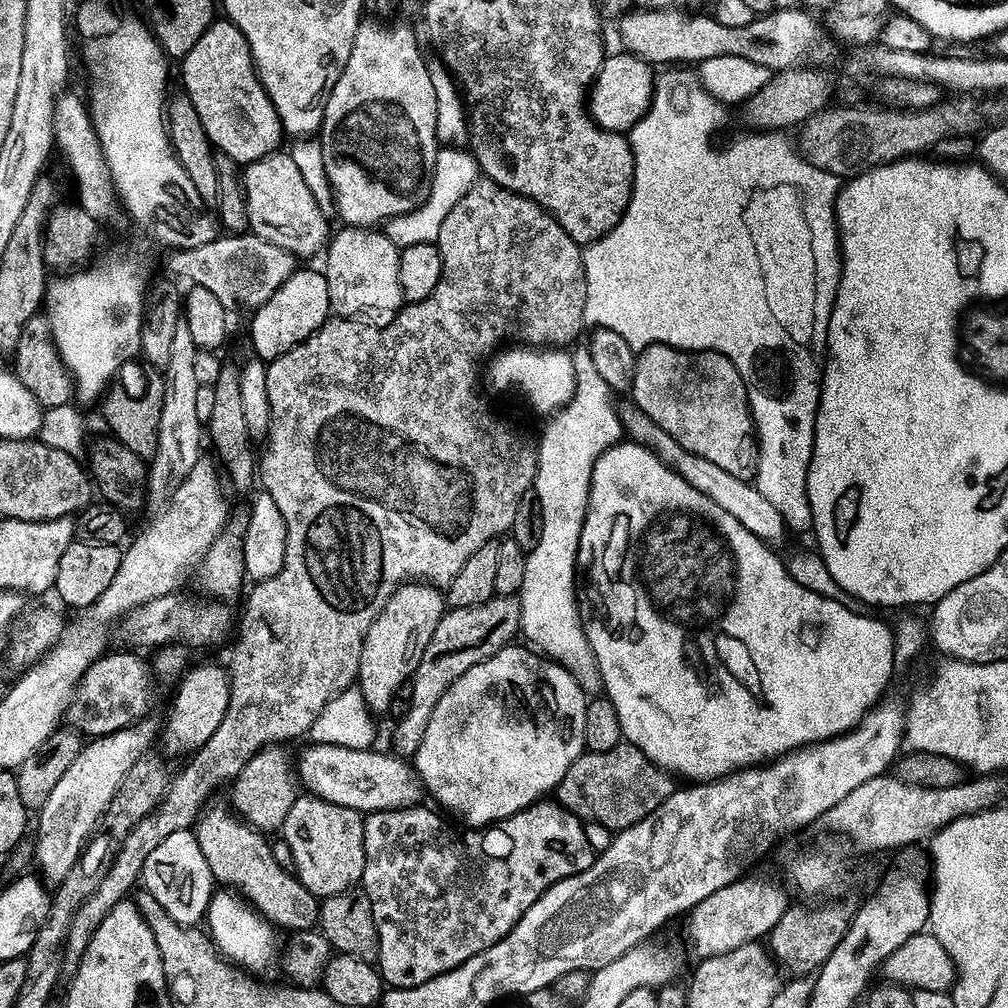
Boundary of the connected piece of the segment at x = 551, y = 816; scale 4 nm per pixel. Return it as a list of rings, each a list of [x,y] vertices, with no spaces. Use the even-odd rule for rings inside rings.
[[[540,798],[536,803],[528,808],[523,808],[520,812],[515,812],[513,816],[508,816],[505,820],[497,820],[495,824],[481,827],[479,830],[464,830],[459,832],[456,828],[451,828],[442,817],[439,811],[431,812],[425,806],[415,808],[395,808],[394,810],[382,810],[381,812],[370,812],[364,816],[364,879],[362,881],[362,891],[370,898],[372,903],[372,913],[374,922],[378,930],[380,939],[380,958],[378,961],[379,971],[385,985],[394,988],[409,988],[418,986],[430,978],[440,976],[444,972],[449,972],[451,968],[457,968],[463,960],[468,960],[471,956],[476,956],[482,950],[497,944],[511,928],[538,902],[538,898],[550,886],[554,886],[559,880],[564,880],[568,876],[576,876],[582,870],[586,870],[592,865],[594,853],[590,842],[586,842],[585,821],[579,816],[575,816],[569,808],[563,808],[555,799]]]

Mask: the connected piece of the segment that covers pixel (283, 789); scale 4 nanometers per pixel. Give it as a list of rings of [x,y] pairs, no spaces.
[[[269,746],[254,753],[250,762],[231,781],[231,807],[243,823],[249,824],[257,832],[272,834],[272,831],[283,829],[286,814],[290,814],[290,806],[294,806],[298,795],[298,772],[294,760],[288,757],[284,746]]]

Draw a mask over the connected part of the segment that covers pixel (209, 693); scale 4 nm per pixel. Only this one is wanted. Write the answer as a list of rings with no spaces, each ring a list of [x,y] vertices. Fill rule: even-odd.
[[[202,664],[191,670],[187,669],[179,681],[180,688],[174,698],[166,724],[162,726],[160,740],[165,750],[172,756],[180,755],[186,748],[192,754],[210,740],[229,705],[229,682],[231,677],[216,664]]]

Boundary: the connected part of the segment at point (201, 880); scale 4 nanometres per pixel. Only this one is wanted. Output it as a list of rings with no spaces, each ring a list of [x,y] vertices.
[[[195,831],[175,832],[166,838],[166,842],[160,843],[146,858],[142,884],[147,892],[154,894],[162,910],[166,910],[176,924],[199,925],[205,919],[208,904],[213,898],[214,881],[210,866],[196,841]]]

